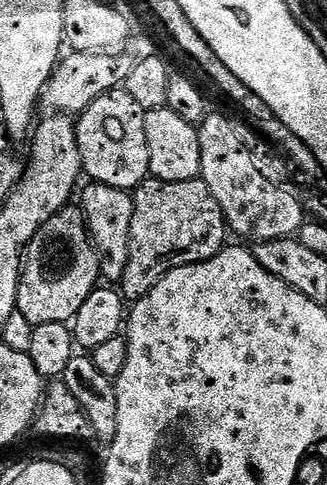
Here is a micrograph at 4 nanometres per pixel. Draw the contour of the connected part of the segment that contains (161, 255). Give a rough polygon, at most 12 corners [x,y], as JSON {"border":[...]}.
{"border":[[201,177],[135,188],[124,300],[209,261],[227,218]]}

